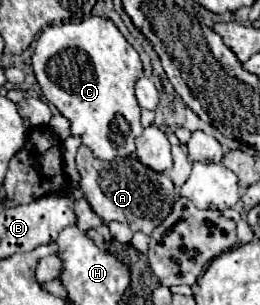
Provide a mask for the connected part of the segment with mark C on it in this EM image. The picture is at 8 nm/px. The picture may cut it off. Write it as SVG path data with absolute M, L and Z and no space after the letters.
M91 16L83 22L47 26L37 38L31 62L43 96L71 122L71 134L81 136L83 144L89 146L99 160L113 160L115 156L129 156L135 152L135 140L141 136L143 126L139 122L141 108L137 104L133 86L143 74L143 64L137 50L125 40L113 20L105 16Z

